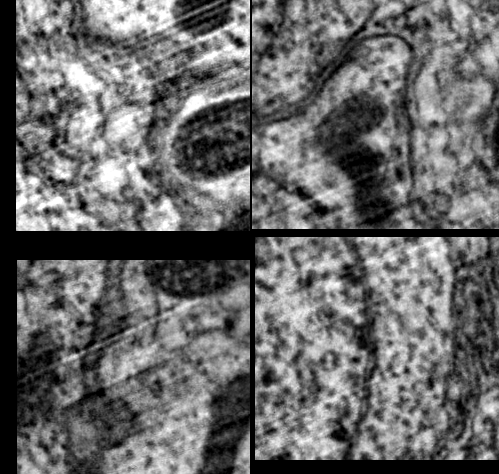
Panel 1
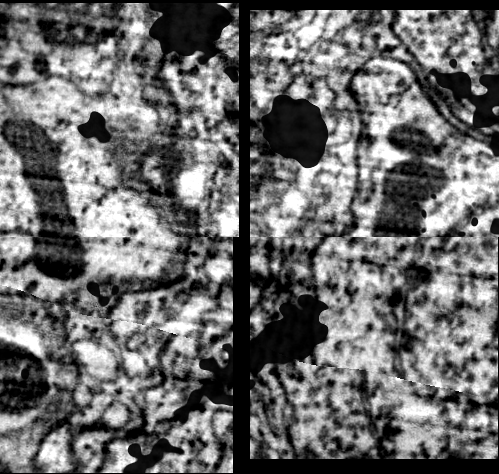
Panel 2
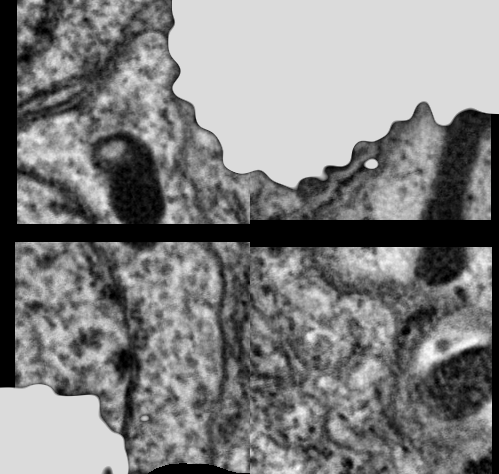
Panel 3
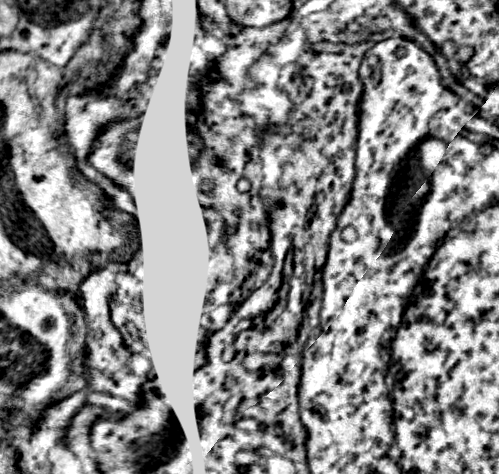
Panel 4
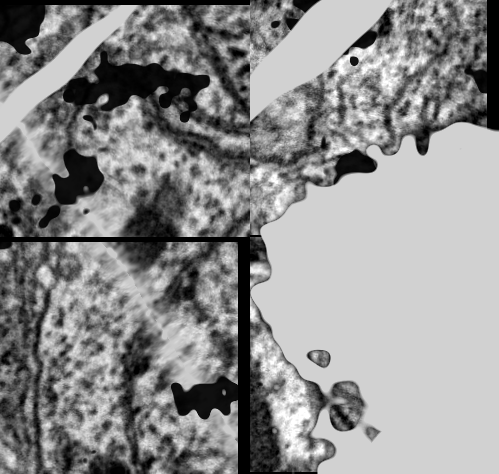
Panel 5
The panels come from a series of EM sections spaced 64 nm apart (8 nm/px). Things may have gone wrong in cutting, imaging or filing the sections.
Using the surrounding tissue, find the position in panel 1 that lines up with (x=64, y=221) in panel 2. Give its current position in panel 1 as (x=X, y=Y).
(x=210, y=473)

